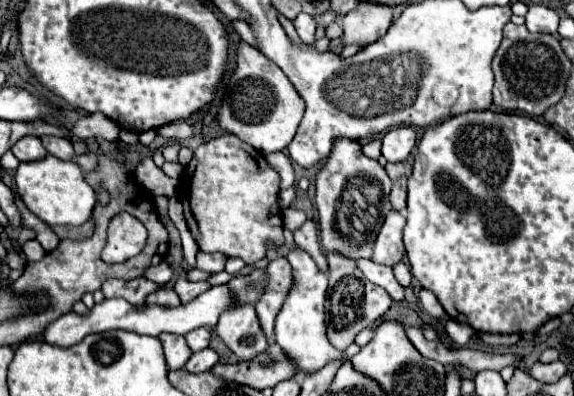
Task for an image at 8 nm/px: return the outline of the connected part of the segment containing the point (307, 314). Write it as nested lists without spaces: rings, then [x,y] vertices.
[[[286,233],[286,243],[284,243],[290,251],[288,251],[288,261],[292,265],[292,273],[294,273],[294,285],[290,289],[290,295],[286,299],[286,305],[282,305],[282,311],[278,313],[276,319],[276,343],[282,347],[284,355],[290,359],[290,363],[294,365],[294,369],[300,375],[310,375],[320,371],[322,367],[326,367],[332,361],[344,359],[344,357],[354,357],[360,347],[358,345],[350,345],[344,351],[336,349],[326,335],[326,311],[324,311],[324,301],[326,301],[326,289],[328,289],[328,277],[324,273],[318,271],[314,259],[300,247],[296,247],[292,233]]]

